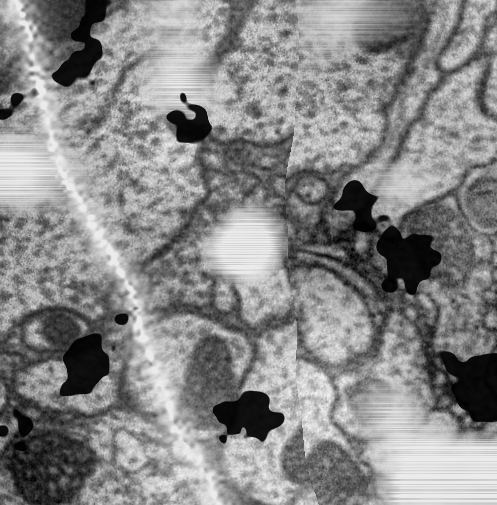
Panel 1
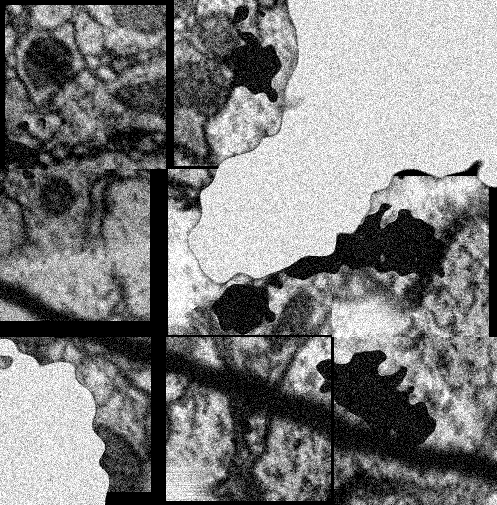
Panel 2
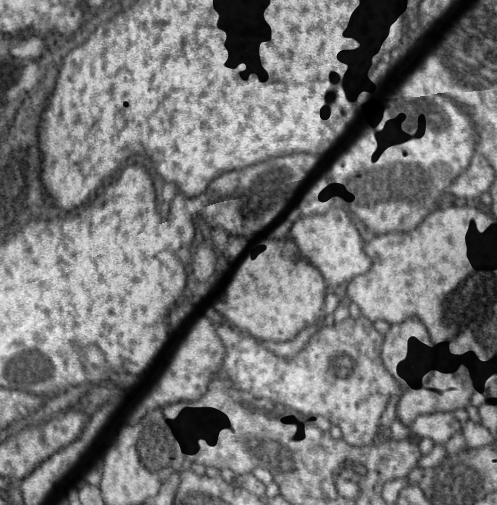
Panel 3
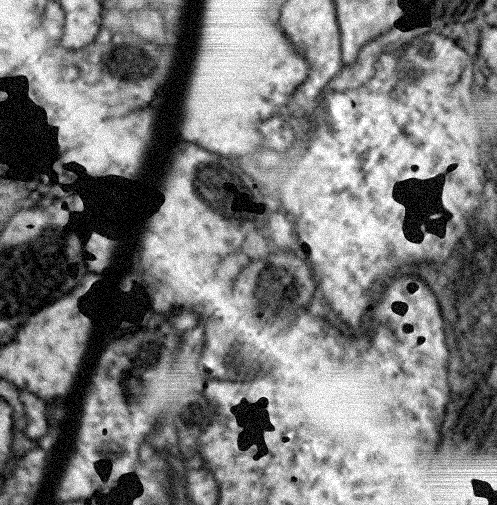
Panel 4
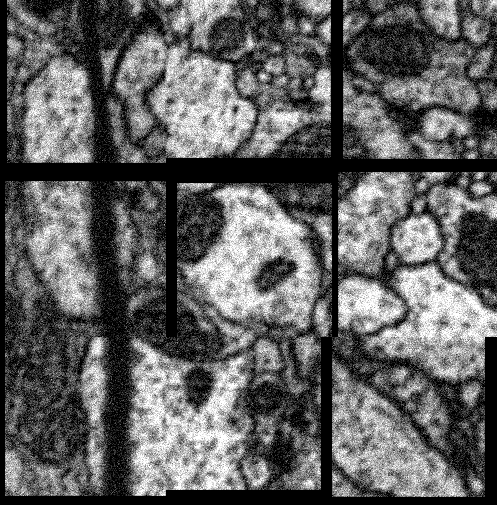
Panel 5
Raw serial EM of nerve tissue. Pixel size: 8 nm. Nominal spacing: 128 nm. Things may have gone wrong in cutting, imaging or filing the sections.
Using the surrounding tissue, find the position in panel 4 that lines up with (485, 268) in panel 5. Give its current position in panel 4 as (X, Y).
(38, 286)

